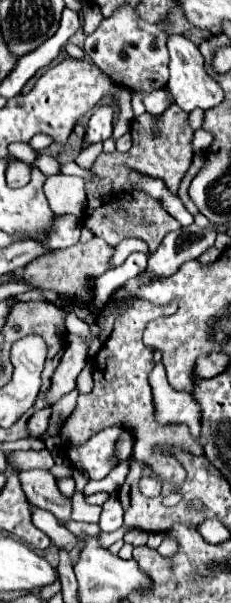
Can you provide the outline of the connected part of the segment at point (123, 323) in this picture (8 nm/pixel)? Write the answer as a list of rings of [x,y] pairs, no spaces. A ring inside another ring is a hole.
[[[176,299],[165,306],[152,305],[150,301],[136,301],[132,307],[126,309],[124,315],[116,319],[116,327],[108,341],[104,343],[102,351],[94,357],[92,363],[92,375],[94,375],[94,389],[88,395],[80,395],[76,409],[70,415],[70,421],[60,431],[62,445],[78,447],[88,441],[88,437],[96,435],[98,431],[118,425],[118,427],[130,427],[134,431],[134,457],[138,461],[148,463],[158,477],[182,483],[184,481],[184,469],[172,455],[162,455],[154,451],[156,445],[178,445],[186,447],[190,453],[204,453],[204,447],[200,443],[200,437],[192,437],[186,425],[160,425],[154,419],[154,399],[152,399],[152,387],[148,383],[148,373],[152,371],[152,349],[144,347],[142,333],[146,325],[162,316],[173,315],[178,309],[179,300]]]

